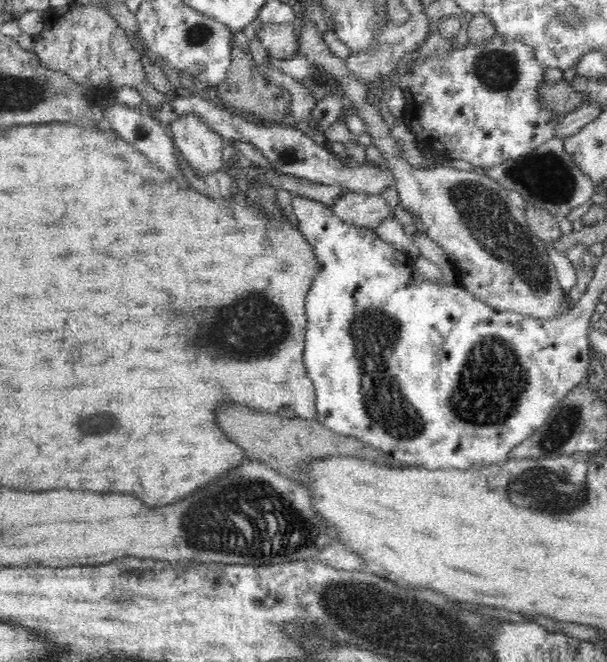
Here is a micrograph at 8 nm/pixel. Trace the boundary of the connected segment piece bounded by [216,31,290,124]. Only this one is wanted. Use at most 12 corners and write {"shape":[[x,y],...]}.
{"shape":[[236,32],[232,64],[216,96],[262,123],[289,118],[290,94],[252,56]]}

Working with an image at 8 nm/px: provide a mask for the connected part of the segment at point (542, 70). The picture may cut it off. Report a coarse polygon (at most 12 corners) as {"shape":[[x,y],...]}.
{"shape":[[498,30],[392,72],[419,148],[486,170],[558,137],[549,66]]}

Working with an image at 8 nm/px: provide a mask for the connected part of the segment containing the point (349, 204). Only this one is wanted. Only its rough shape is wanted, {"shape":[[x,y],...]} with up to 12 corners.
{"shape":[[350,192],[332,210],[374,230],[398,218],[381,193]]}

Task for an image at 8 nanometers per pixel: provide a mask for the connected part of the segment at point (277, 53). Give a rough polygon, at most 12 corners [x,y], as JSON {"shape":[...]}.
{"shape":[[261,21],[256,38],[276,59],[296,56],[293,21]]}

